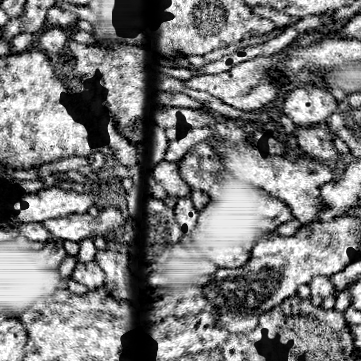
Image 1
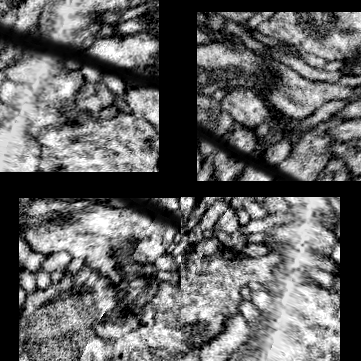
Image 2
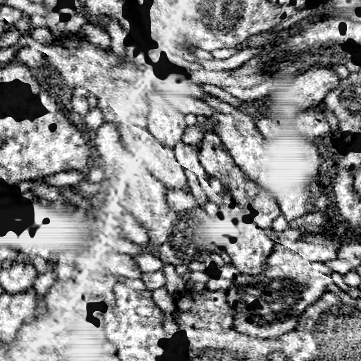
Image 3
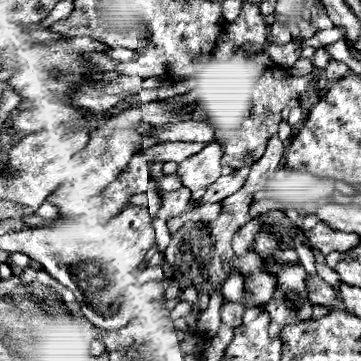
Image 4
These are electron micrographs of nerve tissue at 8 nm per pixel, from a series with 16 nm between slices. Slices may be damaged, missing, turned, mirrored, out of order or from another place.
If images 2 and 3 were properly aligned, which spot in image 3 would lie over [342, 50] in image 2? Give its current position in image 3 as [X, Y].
[196, 39]

